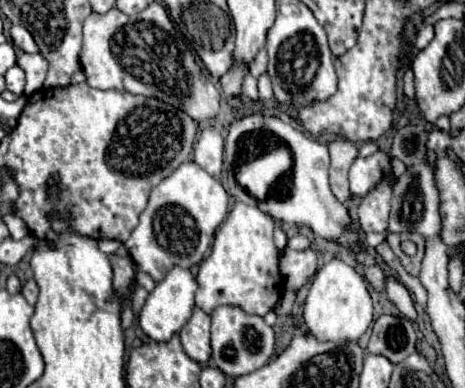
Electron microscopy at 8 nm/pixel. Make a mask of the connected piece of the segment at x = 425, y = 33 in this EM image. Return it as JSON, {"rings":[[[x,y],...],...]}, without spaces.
{"rings":[[[426,25],[417,34],[415,45],[418,50],[425,48],[434,37],[434,26]]]}

